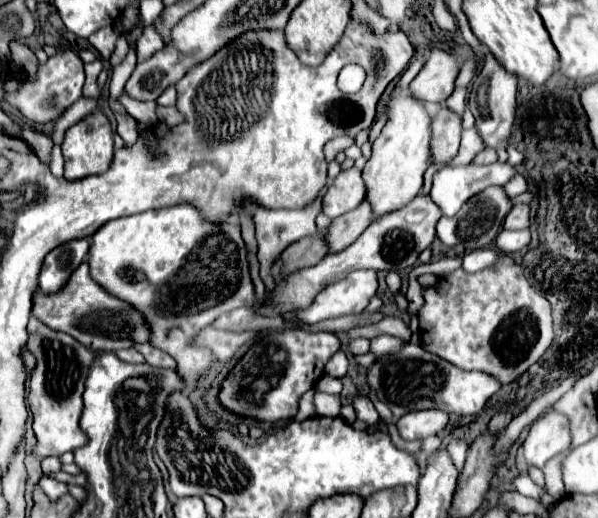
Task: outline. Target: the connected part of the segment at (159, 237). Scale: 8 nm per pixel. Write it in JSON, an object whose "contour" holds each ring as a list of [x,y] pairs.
{"contour":[[[175,205],[175,207],[165,207],[165,209],[159,209],[159,211],[145,211],[145,213],[137,213],[137,215],[131,215],[131,217],[121,217],[121,219],[113,219],[113,221],[107,221],[95,235],[93,235],[93,243],[91,243],[91,249],[89,249],[89,273],[93,279],[97,279],[97,283],[101,287],[105,287],[105,291],[109,291],[113,297],[129,303],[131,307],[137,307],[137,311],[141,311],[141,315],[145,315],[145,323],[149,323],[149,343],[157,349],[163,349],[167,351],[175,361],[177,361],[177,371],[183,375],[183,379],[189,383],[189,391],[199,383],[199,379],[203,375],[207,375],[207,369],[215,363],[213,361],[213,353],[211,349],[195,349],[189,345],[189,341],[193,339],[193,335],[203,329],[205,325],[209,325],[213,319],[217,319],[221,313],[227,313],[231,309],[237,309],[237,307],[253,307],[255,305],[255,291],[253,291],[253,283],[251,283],[251,277],[249,277],[249,263],[247,263],[247,249],[245,249],[245,243],[241,239],[241,229],[239,225],[231,225],[231,223],[209,223],[209,221],[203,221],[199,211],[193,209],[191,205]]]}

